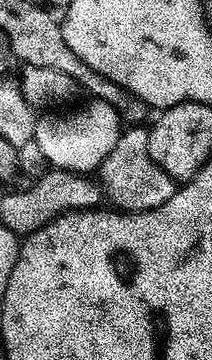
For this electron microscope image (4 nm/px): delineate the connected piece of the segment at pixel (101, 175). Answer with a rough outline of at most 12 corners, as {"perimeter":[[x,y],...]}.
{"perimeter":[[127,126],[97,169],[116,209],[148,212],[177,181],[149,154],[148,129]]}

